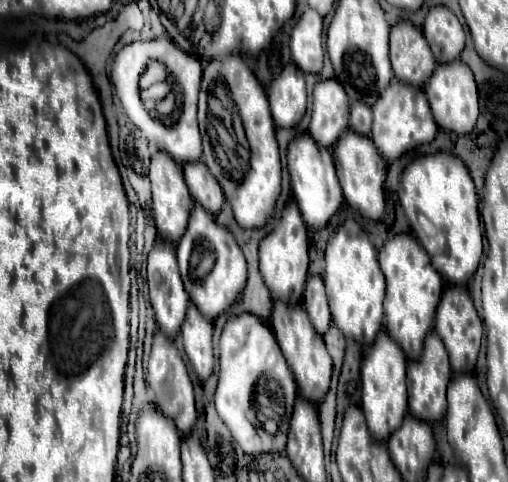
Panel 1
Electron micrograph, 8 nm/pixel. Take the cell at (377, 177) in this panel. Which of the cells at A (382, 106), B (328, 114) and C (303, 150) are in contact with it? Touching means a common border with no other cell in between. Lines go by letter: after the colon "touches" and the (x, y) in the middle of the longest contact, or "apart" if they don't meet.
A: touches (377, 150)
B: touches (339, 138)
C: touches (337, 175)

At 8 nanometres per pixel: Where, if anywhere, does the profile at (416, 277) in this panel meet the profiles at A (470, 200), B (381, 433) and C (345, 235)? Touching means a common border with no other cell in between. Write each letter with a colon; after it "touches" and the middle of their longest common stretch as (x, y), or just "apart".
A: touches (429, 256)
B: touches (396, 342)
C: touches (384, 288)

